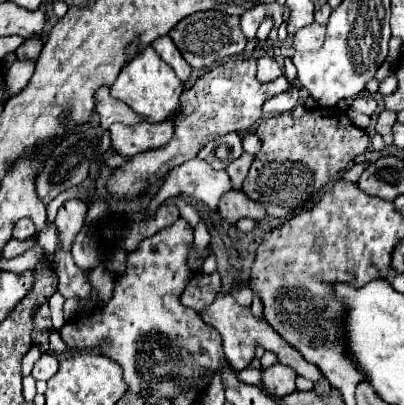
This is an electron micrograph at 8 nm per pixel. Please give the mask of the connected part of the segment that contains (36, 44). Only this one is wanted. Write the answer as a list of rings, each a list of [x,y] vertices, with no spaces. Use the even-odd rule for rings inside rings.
[[[26,39],[24,45],[20,45],[16,49],[16,59],[30,59],[30,61],[36,61],[40,51],[42,51],[42,39]]]

